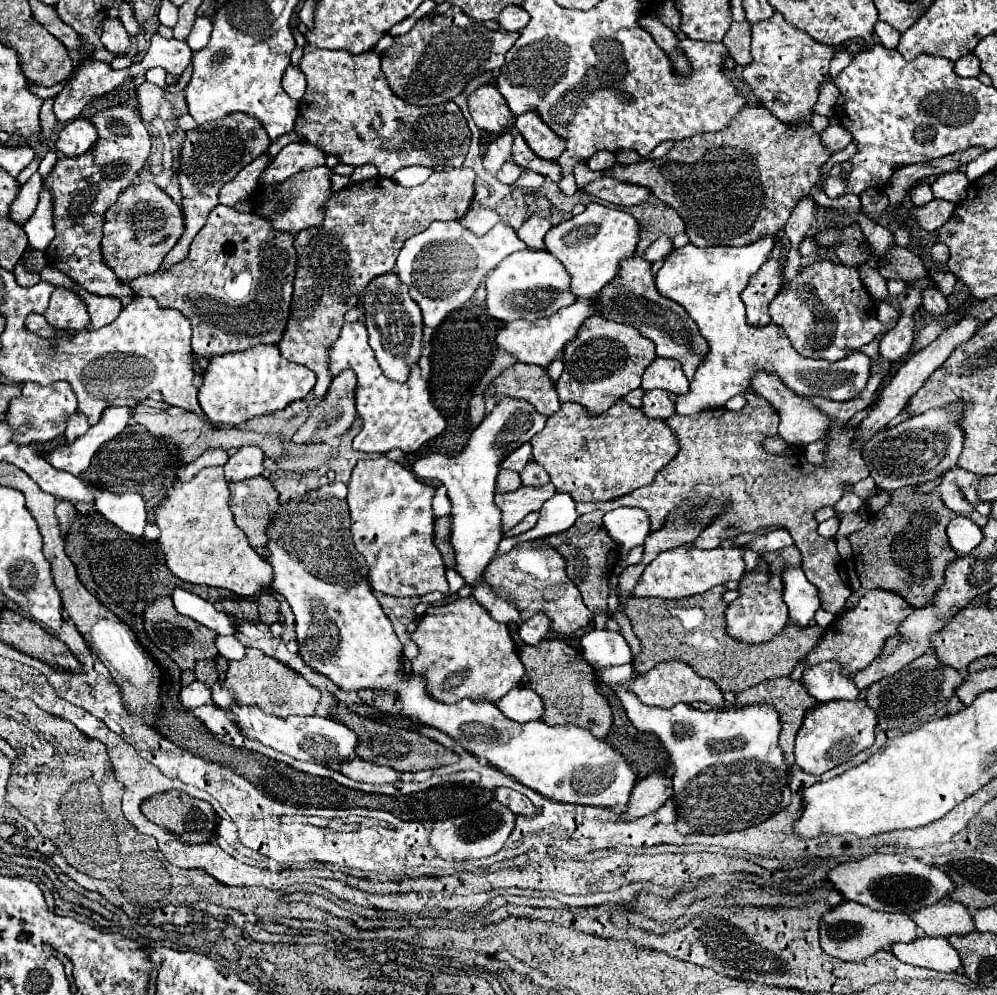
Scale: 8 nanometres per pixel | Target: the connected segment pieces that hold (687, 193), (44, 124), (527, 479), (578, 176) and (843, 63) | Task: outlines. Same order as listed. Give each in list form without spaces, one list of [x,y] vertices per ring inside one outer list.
[[[743,106],[725,130],[697,134],[675,142],[675,146],[657,160],[643,160],[631,166],[615,164],[603,170],[603,176],[631,182],[649,188],[659,200],[679,212],[687,226],[687,236],[697,246],[745,246],[763,236],[779,236],[791,216],[797,198],[809,194],[809,190],[821,180],[821,166],[829,160],[829,152],[821,146],[821,136],[811,126],[791,128],[771,116],[763,106]]]
[[[56,96],[46,99],[40,110],[40,123],[45,136],[49,136],[49,132],[51,132],[51,130],[53,130],[53,126],[57,124],[57,120],[55,120],[55,116],[53,116],[53,104],[55,98]]]
[[[529,462],[525,466],[525,470],[521,472],[521,482],[525,486],[543,486],[543,484],[549,482],[549,476],[547,476],[547,472],[539,464]]]
[[[579,162],[579,164],[575,164],[575,180],[577,180],[577,186],[579,188],[583,188],[583,184],[589,184],[591,180],[597,180],[599,178],[599,172],[595,174],[595,172],[591,172],[589,170],[589,166],[587,166],[587,162]]]
[[[837,50],[833,60],[831,60],[831,68],[829,68],[829,76],[835,80],[835,76],[839,76],[839,72],[843,72],[843,68],[847,68],[851,62],[851,54],[847,50]]]

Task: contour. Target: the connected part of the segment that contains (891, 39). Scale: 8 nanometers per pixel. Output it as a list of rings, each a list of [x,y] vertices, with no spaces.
[[[877,22],[875,24],[875,34],[879,36],[879,42],[885,46],[885,48],[895,48],[897,42],[899,42],[899,32],[895,32],[895,28],[891,28],[889,24],[885,22]]]

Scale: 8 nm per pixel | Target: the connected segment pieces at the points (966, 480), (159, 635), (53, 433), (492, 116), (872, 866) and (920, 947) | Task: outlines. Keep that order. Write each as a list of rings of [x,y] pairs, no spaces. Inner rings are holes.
[[[953,468],[943,474],[943,490],[939,484],[939,494],[949,510],[967,516],[981,502],[977,486],[979,486],[979,476],[963,468]]]
[[[159,596],[153,604],[149,604],[143,618],[145,618],[147,636],[153,640],[153,644],[159,650],[167,652],[181,670],[191,670],[197,660],[215,660],[219,656],[219,652],[215,648],[217,634],[211,632],[207,626],[175,612],[175,606],[171,604],[169,596]]]
[[[59,380],[49,386],[37,386],[33,382],[27,382],[27,384],[23,384],[21,396],[11,400],[5,420],[11,424],[11,428],[15,428],[17,444],[45,444],[65,432],[67,416],[73,416],[75,412],[77,412],[77,398],[67,382]],[[19,428],[27,428],[27,430],[17,432]]]
[[[491,84],[477,88],[475,94],[469,96],[469,110],[475,124],[487,132],[503,134],[513,130],[515,116],[511,116],[501,92]]]
[[[871,854],[857,862],[843,862],[829,872],[829,880],[845,900],[865,904],[873,910],[905,914],[937,904],[955,890],[955,882],[943,870],[931,864],[923,864],[919,858],[905,854]]]
[[[921,936],[909,944],[893,944],[891,950],[901,962],[947,972],[947,974],[957,972],[963,966],[959,952],[955,952],[955,948],[947,938]]]

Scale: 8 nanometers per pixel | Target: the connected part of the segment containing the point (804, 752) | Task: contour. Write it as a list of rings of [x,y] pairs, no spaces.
[[[864,699],[833,700],[819,704],[805,714],[803,726],[797,732],[795,764],[809,774],[823,774],[851,760],[855,754],[871,748],[875,742],[875,726],[877,726],[877,716],[871,708],[867,708]]]

